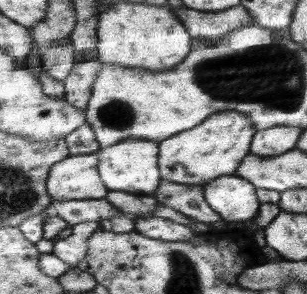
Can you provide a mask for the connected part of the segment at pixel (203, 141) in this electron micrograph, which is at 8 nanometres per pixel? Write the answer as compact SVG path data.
M239 111L220 112L212 119L196 127L194 131L186 131L176 135L174 139L165 139L161 143L161 172L164 180L196 187L204 187L215 179L236 175L242 161L248 158L257 127L253 119Z

